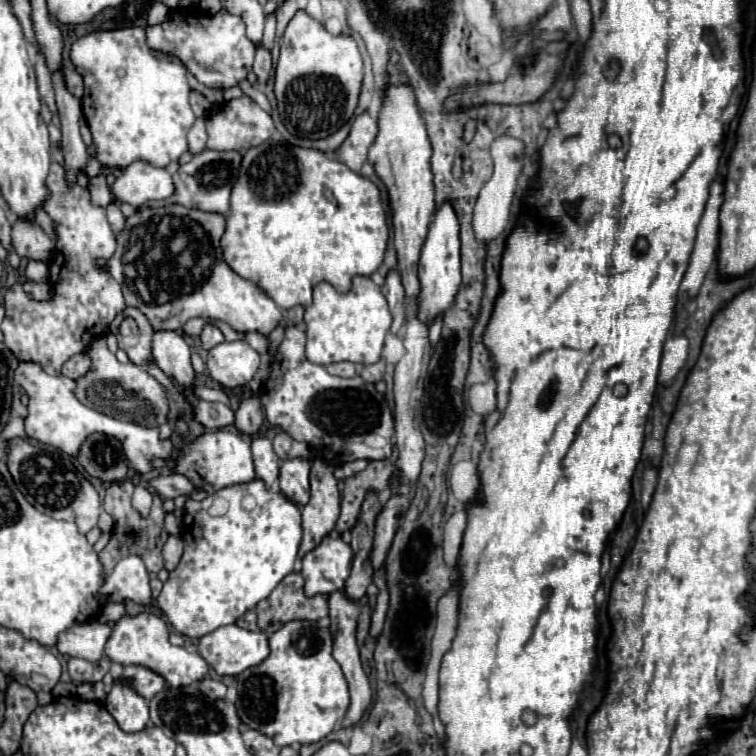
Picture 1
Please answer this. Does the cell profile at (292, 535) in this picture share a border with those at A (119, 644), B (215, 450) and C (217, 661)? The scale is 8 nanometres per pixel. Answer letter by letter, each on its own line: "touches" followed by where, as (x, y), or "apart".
A: touches (168, 624)
B: touches (232, 485)
C: touches (215, 629)

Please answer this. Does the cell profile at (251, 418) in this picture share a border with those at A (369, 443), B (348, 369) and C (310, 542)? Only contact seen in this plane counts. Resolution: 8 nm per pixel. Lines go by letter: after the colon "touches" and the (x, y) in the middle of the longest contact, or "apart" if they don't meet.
A: touches (262, 406)
B: apart
C: apart

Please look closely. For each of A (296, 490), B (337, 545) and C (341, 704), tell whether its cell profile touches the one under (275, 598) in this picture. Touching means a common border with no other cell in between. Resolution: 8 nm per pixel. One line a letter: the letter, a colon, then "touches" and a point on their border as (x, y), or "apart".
A: apart
B: touches (305, 592)
C: touches (292, 621)

